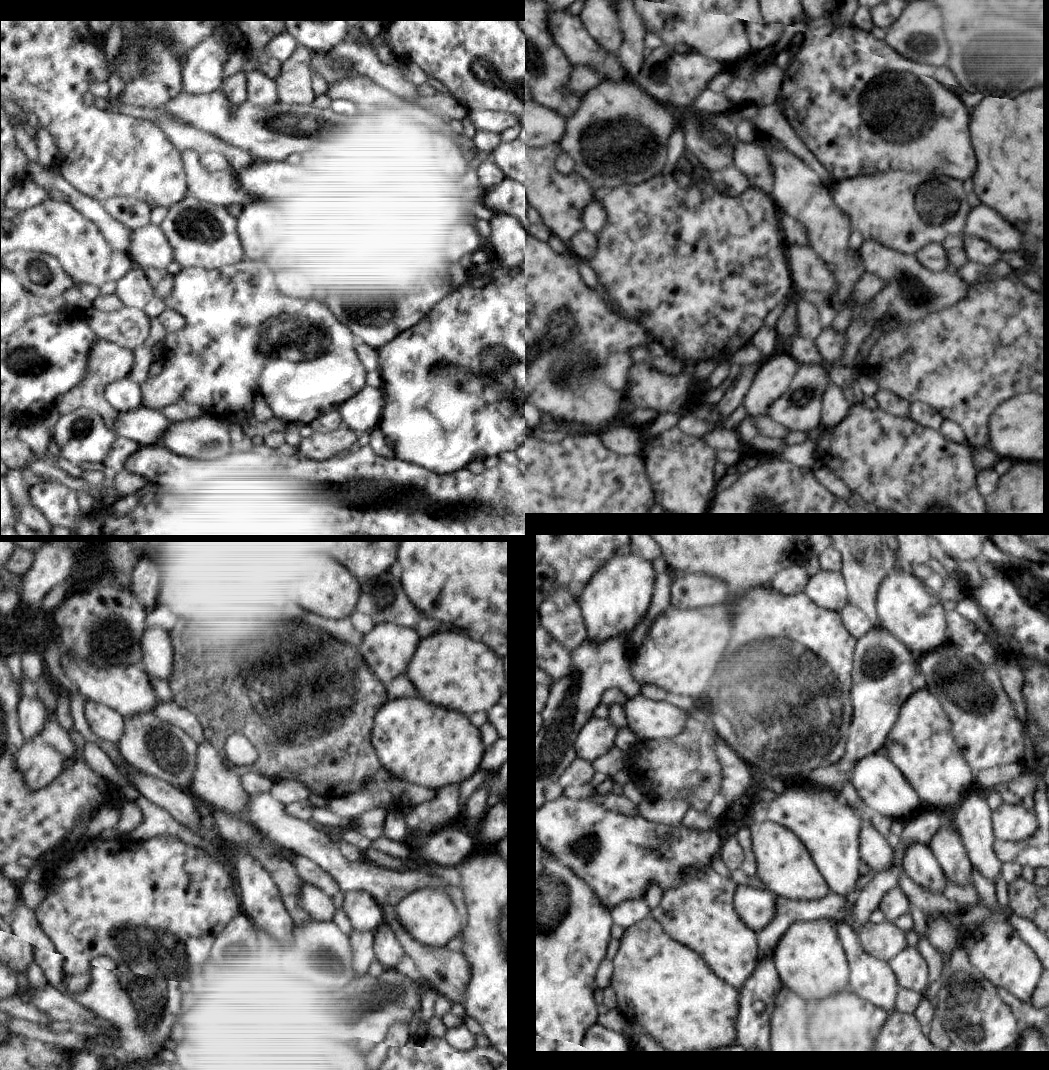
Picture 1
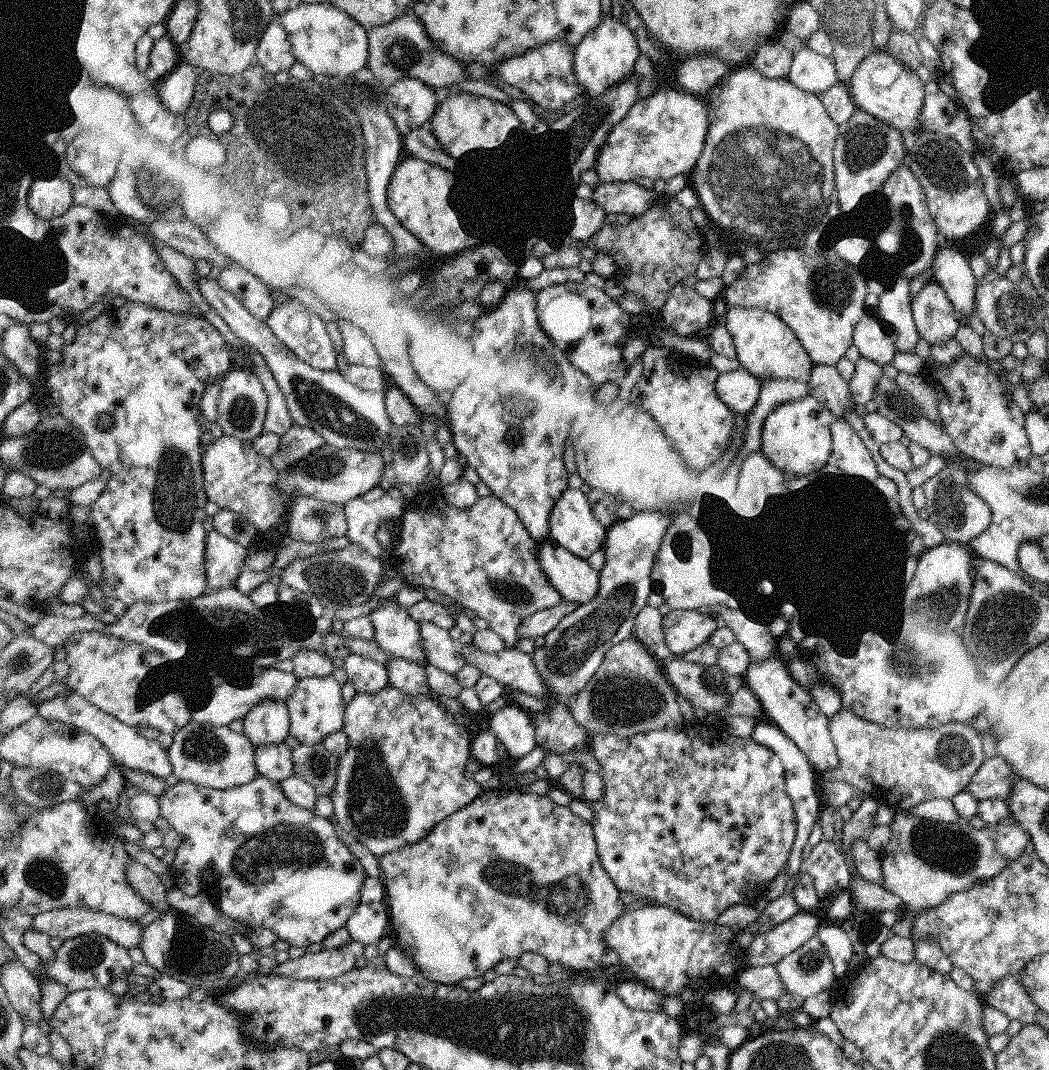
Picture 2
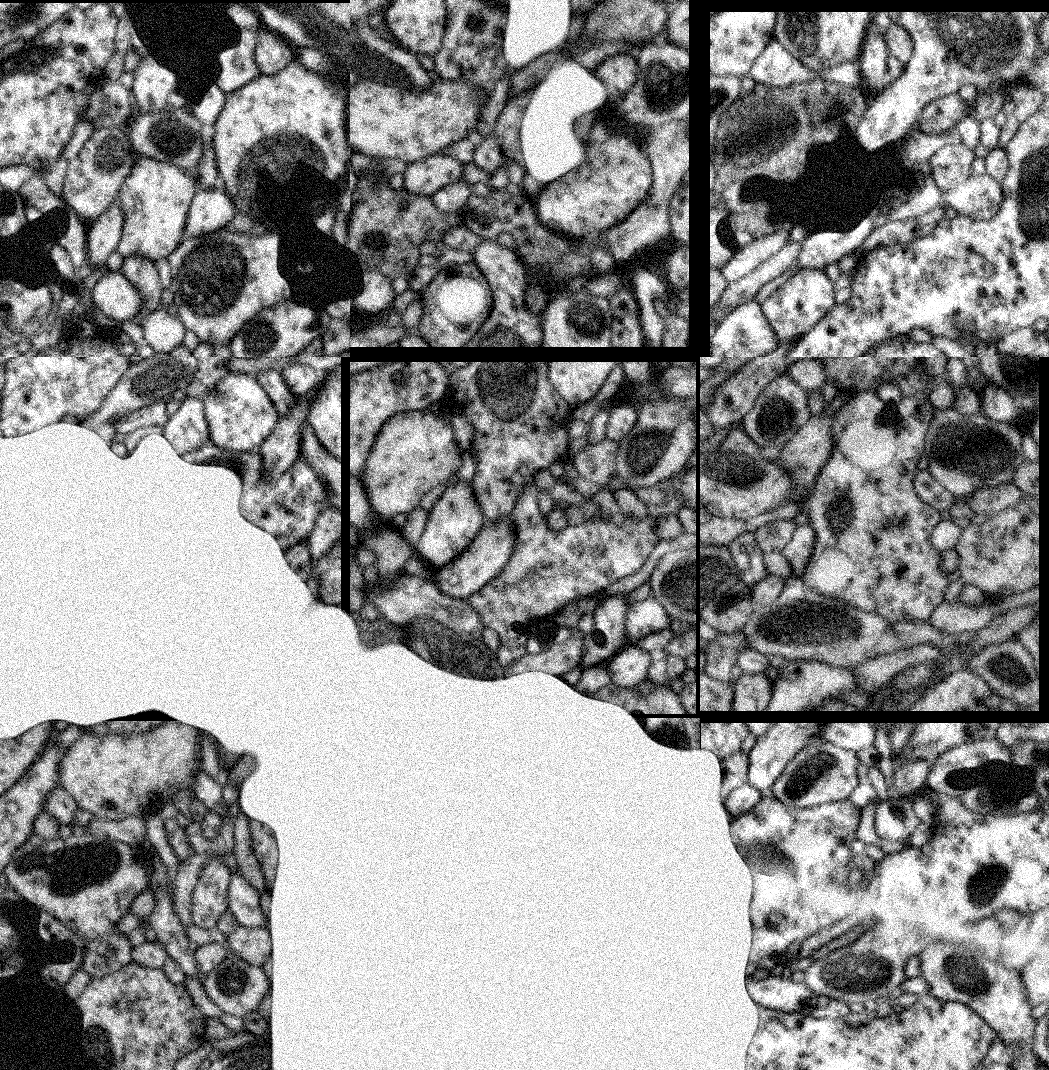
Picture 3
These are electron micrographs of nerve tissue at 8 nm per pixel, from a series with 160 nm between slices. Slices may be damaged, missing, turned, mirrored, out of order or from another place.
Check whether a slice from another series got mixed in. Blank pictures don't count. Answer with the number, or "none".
none

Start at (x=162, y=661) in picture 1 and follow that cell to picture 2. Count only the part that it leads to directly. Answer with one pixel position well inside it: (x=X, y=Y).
(x=174, y=90)

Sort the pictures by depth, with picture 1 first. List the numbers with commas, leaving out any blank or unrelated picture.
1, 2, 3

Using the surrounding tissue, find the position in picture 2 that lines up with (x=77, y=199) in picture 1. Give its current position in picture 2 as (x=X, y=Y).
(x=81, y=713)

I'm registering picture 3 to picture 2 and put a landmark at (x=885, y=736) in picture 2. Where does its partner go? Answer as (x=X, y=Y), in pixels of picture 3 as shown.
(x=156, y=749)

